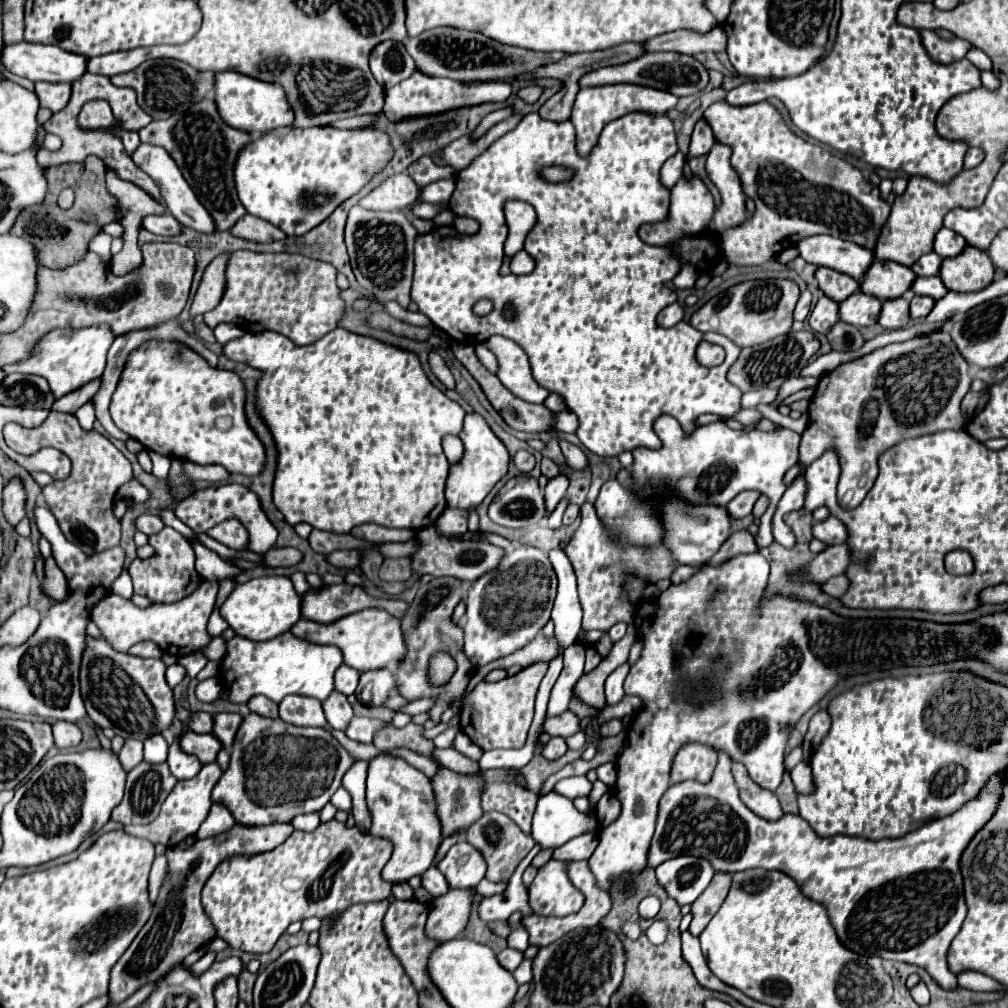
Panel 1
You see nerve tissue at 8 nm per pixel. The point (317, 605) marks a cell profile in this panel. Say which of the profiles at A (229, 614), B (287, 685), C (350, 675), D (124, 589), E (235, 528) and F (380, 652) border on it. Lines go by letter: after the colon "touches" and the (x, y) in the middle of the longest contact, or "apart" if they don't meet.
A: touches (301, 606)
B: apart
C: apart
D: apart
E: apart
F: touches (352, 613)

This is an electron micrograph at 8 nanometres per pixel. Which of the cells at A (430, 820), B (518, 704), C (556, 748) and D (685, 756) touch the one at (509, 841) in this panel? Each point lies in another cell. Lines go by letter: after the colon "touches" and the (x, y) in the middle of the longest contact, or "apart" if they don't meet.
A: apart
B: apart
C: apart
D: apart

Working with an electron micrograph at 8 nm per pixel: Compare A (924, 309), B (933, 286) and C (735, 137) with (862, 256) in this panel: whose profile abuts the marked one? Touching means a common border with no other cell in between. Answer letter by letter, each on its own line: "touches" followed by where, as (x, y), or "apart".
A: apart
B: apart
C: touches (836, 237)

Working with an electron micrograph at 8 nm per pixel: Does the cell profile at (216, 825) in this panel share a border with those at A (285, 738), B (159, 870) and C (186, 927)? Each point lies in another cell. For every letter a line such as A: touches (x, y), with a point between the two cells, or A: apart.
A: touches (227, 809)
B: apart
C: touches (219, 834)

